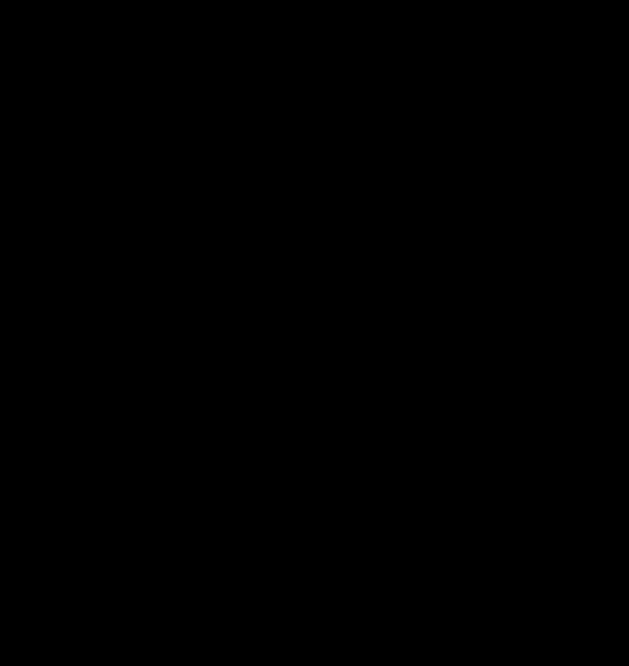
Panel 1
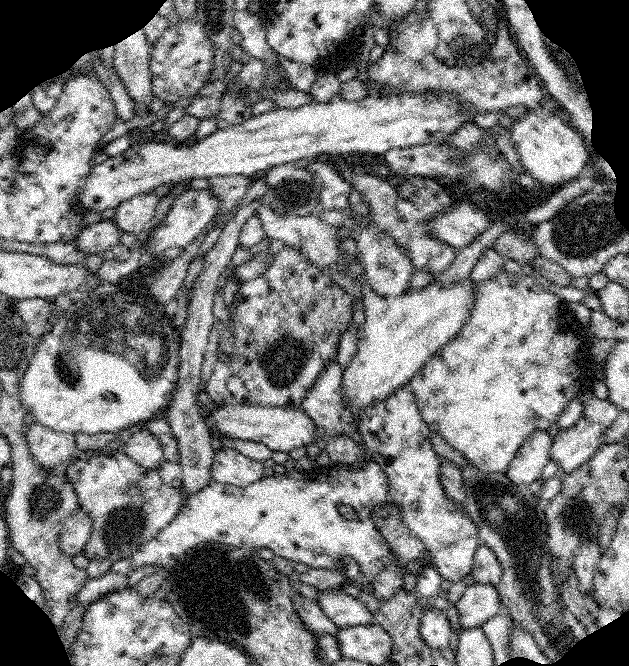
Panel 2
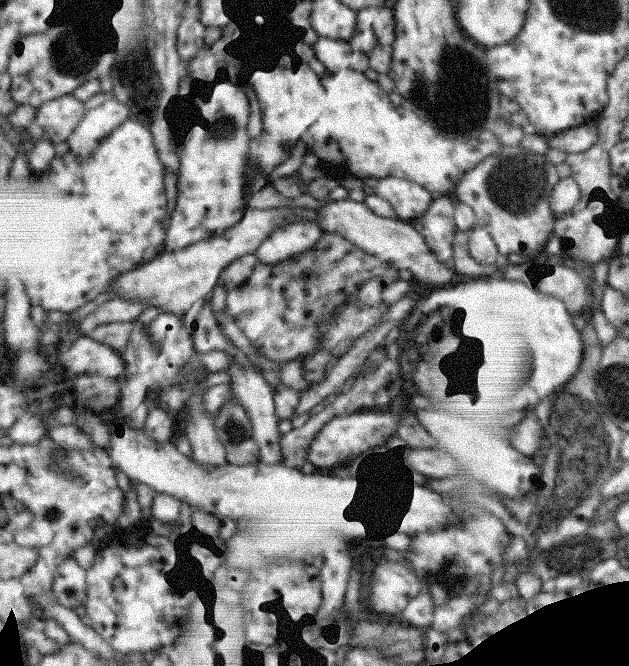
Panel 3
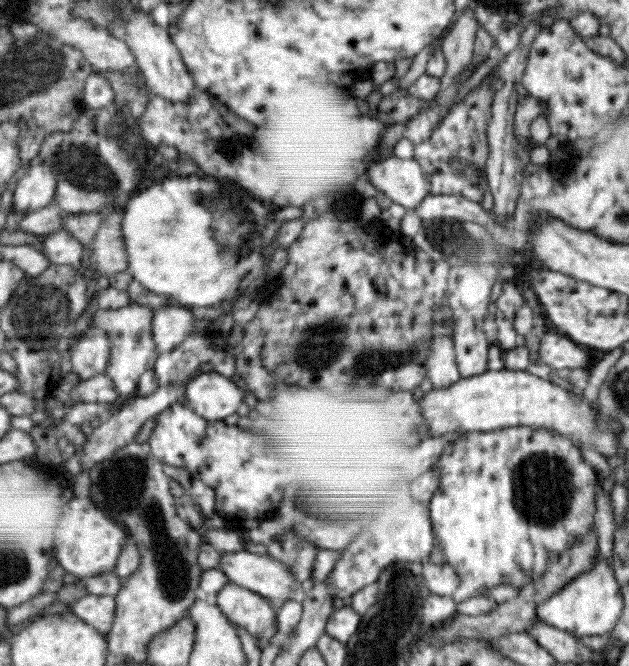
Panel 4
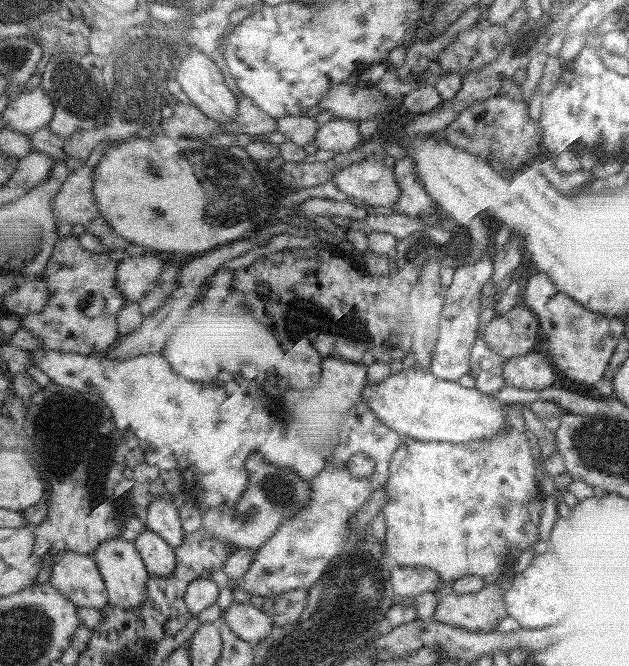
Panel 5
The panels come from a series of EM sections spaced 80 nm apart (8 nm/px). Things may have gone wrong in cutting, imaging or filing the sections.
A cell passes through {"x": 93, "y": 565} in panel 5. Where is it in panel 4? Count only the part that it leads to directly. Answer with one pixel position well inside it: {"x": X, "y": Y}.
{"x": 173, "y": 649}

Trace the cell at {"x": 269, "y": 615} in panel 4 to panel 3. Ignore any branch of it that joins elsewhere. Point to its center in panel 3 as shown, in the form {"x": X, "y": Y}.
{"x": 327, "y": 18}

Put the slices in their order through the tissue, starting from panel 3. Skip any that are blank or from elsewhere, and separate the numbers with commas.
3, 2, 5, 4

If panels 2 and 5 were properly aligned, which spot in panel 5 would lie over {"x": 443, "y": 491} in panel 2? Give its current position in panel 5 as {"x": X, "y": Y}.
{"x": 335, "y": 524}

